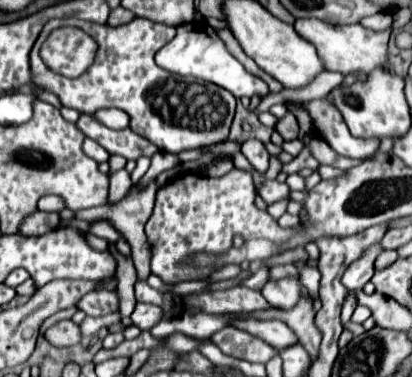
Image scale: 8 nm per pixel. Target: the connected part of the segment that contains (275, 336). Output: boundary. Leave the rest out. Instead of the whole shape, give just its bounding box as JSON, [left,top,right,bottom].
[230,317,298,349]

